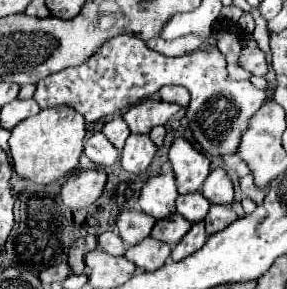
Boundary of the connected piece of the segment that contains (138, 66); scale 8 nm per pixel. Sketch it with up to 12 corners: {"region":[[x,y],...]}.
{"region":[[118,35],[38,81],[42,109],[94,123],[164,85],[190,91],[208,157],[236,155],[266,91],[216,47],[166,57]]}

